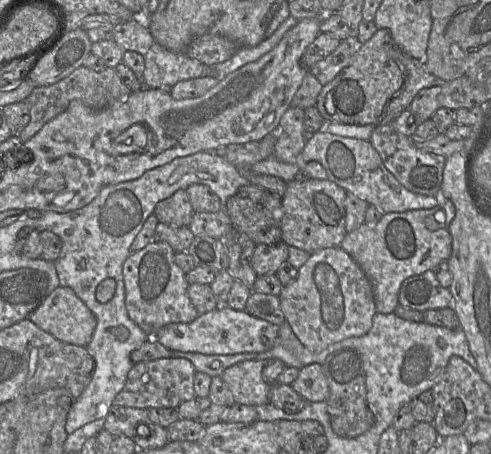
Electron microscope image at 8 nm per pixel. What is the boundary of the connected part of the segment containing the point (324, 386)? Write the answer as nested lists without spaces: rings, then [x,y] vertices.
[[[313,363],[302,366],[296,380],[290,384],[308,403],[327,401],[329,384],[322,365]]]

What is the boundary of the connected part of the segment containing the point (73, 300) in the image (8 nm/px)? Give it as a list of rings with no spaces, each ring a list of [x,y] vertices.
[[[66,286],[51,291],[27,318],[58,340],[78,346],[88,345],[96,326],[94,314]]]

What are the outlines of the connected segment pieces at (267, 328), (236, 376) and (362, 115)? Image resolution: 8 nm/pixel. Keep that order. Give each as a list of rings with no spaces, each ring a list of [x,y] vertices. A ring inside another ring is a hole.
[[[219,306],[215,310],[199,314],[192,322],[166,324],[157,330],[152,338],[172,351],[211,355],[259,353],[270,350],[276,345],[279,327],[268,321],[255,318],[246,311]]]
[[[247,360],[224,371],[221,377],[231,392],[233,403],[249,406],[269,403],[272,385],[263,378],[265,364],[262,360]]]
[[[378,29],[366,43],[360,45],[351,63],[323,85],[315,107],[325,124],[380,126],[389,124],[405,111],[420,90],[444,83],[446,81],[433,75],[423,61],[400,49],[388,29]]]

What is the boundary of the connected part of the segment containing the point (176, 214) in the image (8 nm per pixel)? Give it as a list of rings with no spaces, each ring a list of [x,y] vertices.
[[[179,189],[170,197],[159,201],[153,214],[160,223],[172,227],[188,227],[194,212],[186,191]]]

